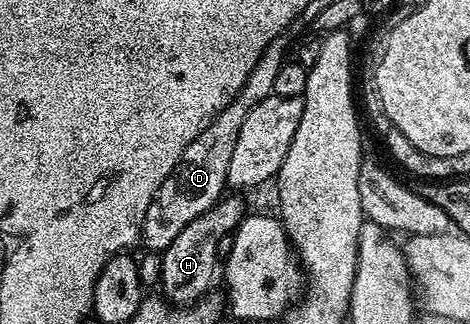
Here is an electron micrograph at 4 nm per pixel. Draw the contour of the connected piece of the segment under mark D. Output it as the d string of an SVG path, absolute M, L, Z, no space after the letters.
M287 39L272 40L270 46L258 58L254 70L246 78L242 90L230 101L221 112L213 118L212 123L206 126L198 137L190 142L183 151L182 158L163 182L151 200L150 210L146 210L144 224L140 228L140 240L143 247L150 252L163 253L206 210L212 208L217 200L225 195L228 183L228 171L230 170L230 158L234 158L234 145L238 142L238 130L242 130L242 122L246 122L246 114L258 106L274 93L274 78L278 70L286 63L284 51L287 50Z

